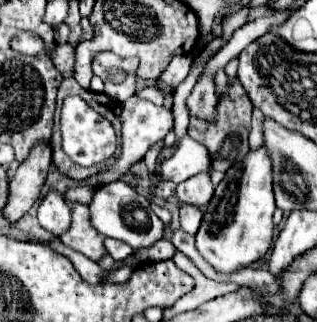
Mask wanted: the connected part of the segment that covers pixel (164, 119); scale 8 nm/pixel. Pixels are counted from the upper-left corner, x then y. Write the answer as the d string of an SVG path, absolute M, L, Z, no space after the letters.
M135 94L135 96L131 96L129 100L125 100L125 102L121 104L121 124L123 124L123 154L121 154L119 162L113 164L107 172L101 172L101 174L97 174L97 176L91 176L87 184L67 190L67 192L63 194L65 200L87 204L89 198L91 198L91 186L99 186L99 182L119 180L119 176L121 176L123 172L127 172L133 162L141 160L141 158L145 156L145 152L147 152L157 140L163 140L163 138L165 138L165 134L173 128L173 114L171 114L169 110L161 108L161 106L155 106L151 100L139 98L139 96Z

